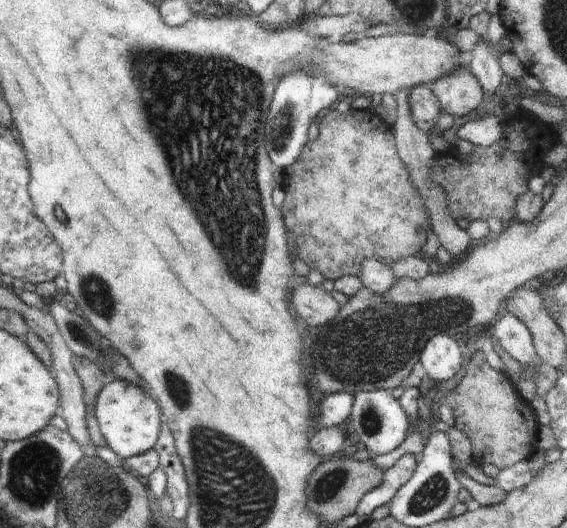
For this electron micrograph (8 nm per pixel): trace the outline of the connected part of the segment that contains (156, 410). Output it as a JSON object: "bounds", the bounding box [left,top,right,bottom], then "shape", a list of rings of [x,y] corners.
{"bounds":[93,379,163,458],"shape":[[[113,379],[98,392],[93,412],[107,446],[119,457],[128,458],[145,454],[158,443],[163,423],[162,407],[140,385]]]}

